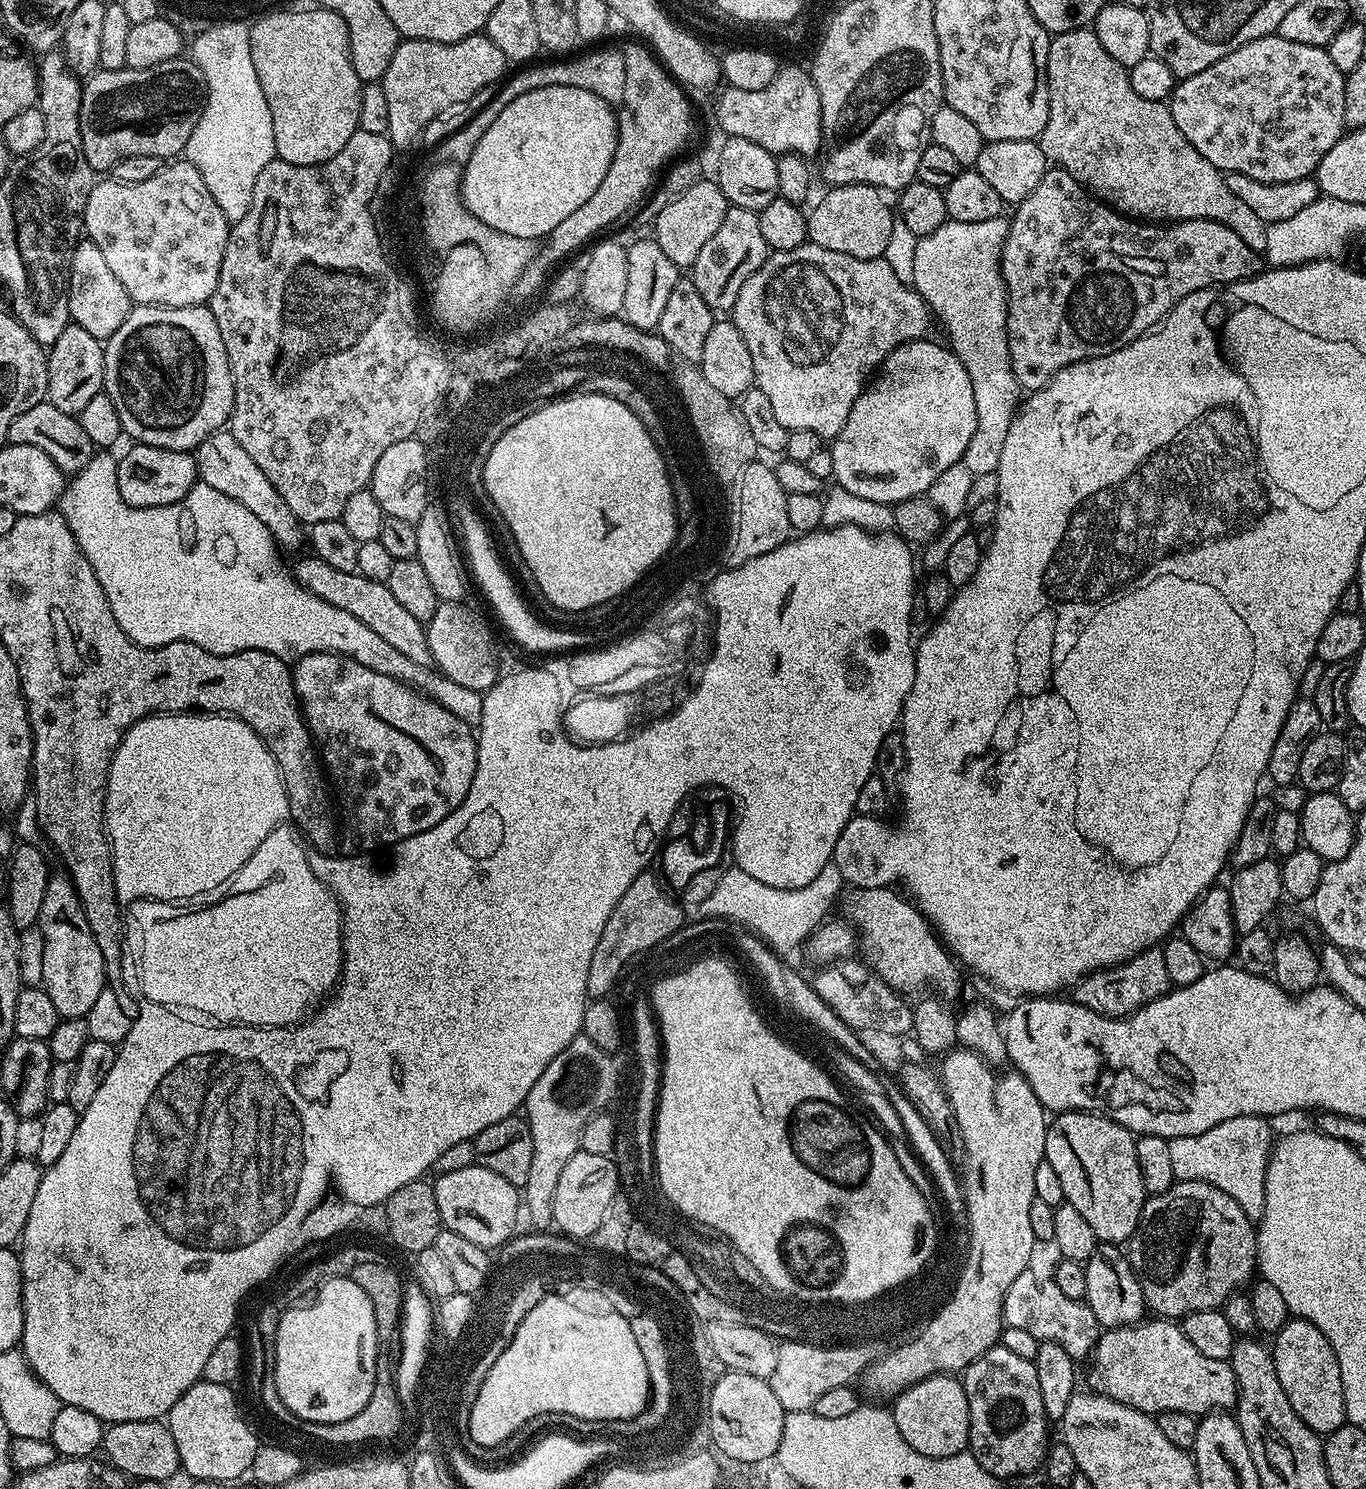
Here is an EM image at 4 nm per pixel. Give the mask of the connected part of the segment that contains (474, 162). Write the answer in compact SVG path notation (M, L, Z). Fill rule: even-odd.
M542 86L514 98L514 102L494 118L492 128L482 134L465 166L462 194L471 210L483 217L488 229L536 242L547 238L564 218L578 210L578 206L602 186L602 178L606 178L606 170L610 170L615 149L613 105L578 86ZM488 160L492 160L496 168L488 168Z

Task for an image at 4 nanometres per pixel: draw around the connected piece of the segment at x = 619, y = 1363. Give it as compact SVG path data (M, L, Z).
M540 1298L491 1366L470 1408L469 1436L475 1447L480 1450L496 1448L503 1440L510 1439L523 1424L547 1412L593 1422L629 1420L643 1412L650 1401L646 1361L635 1342L631 1319L620 1314L616 1310L610 1314L586 1314L569 1303L560 1304L559 1298Z

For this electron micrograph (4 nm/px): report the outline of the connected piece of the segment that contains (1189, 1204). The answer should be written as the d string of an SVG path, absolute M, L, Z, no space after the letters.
M1181 1180L1173 1184L1168 1192L1149 1195L1147 1199L1145 1199L1144 1209L1140 1215L1138 1235L1131 1236L1131 1238L1126 1241L1126 1255L1130 1266L1136 1270L1136 1277L1142 1286L1145 1305L1147 1305L1151 1311L1153 1308L1153 1310L1156 1311L1153 1313L1160 1318L1183 1318L1190 1315L1191 1312L1197 1312L1198 1310L1206 1310L1207 1308L1219 1309L1228 1297L1237 1295L1237 1293L1243 1289L1240 1287L1242 1287L1244 1283L1247 1285L1249 1281L1253 1279L1254 1273L1257 1271L1256 1234L1257 1229L1254 1227L1254 1222L1245 1214L1242 1210L1242 1206L1238 1206L1238 1202L1234 1202L1234 1198L1230 1198L1230 1194L1222 1194L1222 1190L1218 1190L1218 1186L1210 1186L1206 1182L1198 1182L1197 1180Z

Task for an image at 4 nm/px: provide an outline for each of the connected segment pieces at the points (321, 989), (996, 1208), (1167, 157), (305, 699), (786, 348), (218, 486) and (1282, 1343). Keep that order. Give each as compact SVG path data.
M281 826L262 841L262 846L258 846L258 850L254 854L250 854L250 858L246 858L246 866L242 866L242 870L238 870L238 874L234 874L226 882L222 882L222 886L214 886L214 890L206 890L206 894L198 894L183 902L134 901L130 906L130 912L136 919L137 926L140 927L138 971L143 999L147 1003L162 1004L172 1010L187 1010L189 1013L199 1014L201 1017L211 1018L213 1021L223 1022L228 1026L286 1028L301 1023L340 983L340 973L344 970L344 922L340 914L340 903L323 883L321 877L317 876L313 861L308 861L303 847L305 848L305 845L295 827Z
M957 1047L955 1050L949 1051L947 1055L943 1057L944 1060L944 1074L942 1073L942 1083L945 1094L948 1096L949 1104L952 1107L952 1116L957 1120L957 1129L960 1132L960 1137L963 1140L962 1147L962 1155L964 1154L964 1172L962 1168L962 1191L964 1194L964 1208L966 1209L966 1213L968 1212L968 1224L966 1223L966 1232L967 1232L967 1241L968 1241L968 1257L965 1259L967 1263L967 1271L964 1272L964 1279L960 1281L960 1289L959 1292L956 1293L956 1300L952 1300L952 1304L948 1305L948 1308L944 1309L944 1314L940 1316L939 1320L936 1320L934 1324L932 1324L931 1328L928 1328L927 1332L924 1333L924 1336L919 1337L918 1341L913 1341L909 1339L905 1342L901 1348L896 1348L893 1352L888 1352L884 1357L873 1359L872 1363L868 1365L866 1369L866 1379L868 1378L868 1388L873 1392L876 1396L889 1396L889 1398L895 1398L900 1395L901 1392L906 1391L910 1386L914 1386L918 1382L925 1380L926 1378L930 1378L931 1376L935 1376L937 1374L960 1374L963 1373L965 1368L968 1368L972 1363L975 1362L978 1358L982 1358L982 1354L986 1354L986 1350L990 1350L991 1348L997 1347L1000 1333L1004 1331L1006 1325L1004 1323L1004 1299L1006 1298L1006 1290L1010 1290L1010 1286L1014 1282L1014 1278L1018 1278L1018 1274L1022 1274L1023 1272L1029 1271L1030 1265L1028 1264L1032 1260L1032 1247L1038 1244L1036 1239L1036 1235L1034 1234L1034 1229L1030 1227L1030 1202L1036 1199L1036 1191L1034 1190L1034 1170L1038 1170L1038 1162L1042 1162L1044 1158L1044 1147L1046 1146L1046 1134L1048 1133L1048 1125L1049 1121L1047 1119L1044 1120L1044 1116L1046 1117L1046 1109L1044 1105L1038 1102L1038 1094L1034 1094L1034 1090L1030 1086L1030 1082L1026 1082L1026 1078L1020 1072L1015 1070L1007 1070L1008 1072L1000 1072L1004 1070L997 1070L993 1065L988 1064L986 1061L981 1058L976 1052L971 1052L968 1048Z
M1087 27L1075 28L1069 32L1055 33L1048 42L1046 78L1048 79L1050 114L1046 118L1046 126L1042 130L1038 142L1042 146L1048 161L1055 165L1055 167L1066 169L1083 188L1087 188L1092 193L1095 199L1107 204L1110 208L1116 209L1117 212L1129 218L1139 218L1144 222L1213 220L1219 224L1224 224L1230 230L1234 230L1234 234L1238 234L1238 238L1242 238L1242 242L1246 242L1246 246L1250 246L1250 250L1261 254L1264 253L1266 250L1266 230L1268 225L1264 223L1262 218L1258 218L1258 214L1254 214L1254 210L1250 210L1250 206L1246 206L1246 202L1242 202L1242 198L1234 195L1230 190L1230 186L1226 186L1224 181L1225 173L1219 172L1214 166L1210 166L1210 162L1206 162L1206 158L1202 158L1202 154L1198 154L1198 150L1194 150L1194 146L1190 146L1190 142L1186 142L1182 130L1178 130L1178 126L1174 126L1171 107L1167 103L1151 100L1150 98L1141 98L1137 94L1134 86L1130 86L1128 69L1123 68L1118 62L1114 62L1114 58L1110 58L1110 54L1106 54L1106 46L1102 46L1102 42L1098 42L1096 31L1091 27Z
M315 652L306 654L295 661L292 668L292 685L296 688L296 698L304 714L304 723L312 734L318 748L318 755L326 769L327 779L334 789L334 796L340 799L339 815L342 817L342 828L348 831L348 837L343 837L344 844L349 853L372 854L385 846L397 844L400 840L410 838L414 834L422 834L422 830L430 830L442 822L442 818L449 816L459 804L464 801L470 790L470 782L474 782L476 773L476 746L477 737L473 729L462 718L458 718L450 710L446 710L437 700L432 700L423 692L410 688L408 685L390 678L386 674L378 674L378 670L370 670L370 666L362 666L351 656L339 656L337 652Z
M805 242L789 252L772 252L768 261L750 278L746 278L746 286L738 290L738 298L734 302L730 319L738 326L742 338L746 338L746 347L750 349L750 358L754 362L754 374L756 375L755 387L766 394L770 406L774 409L774 415L778 422L786 426L789 432L794 430L814 430L821 441L831 442L836 435L846 426L846 418L850 418L850 410L854 408L854 402L858 394L864 389L870 377L884 363L884 359L898 346L902 346L911 340L919 340L925 335L928 328L928 316L930 320L930 309L911 284L903 284L897 275L891 270L889 262L883 258L878 260L863 260L862 258L850 258L850 254L838 254L834 250L826 250L822 246L811 242Z
M221 430L210 434L210 438L206 438L197 446L194 455L199 483L214 486L214 490L226 494L226 498L234 498L234 502L242 502L242 506L246 506L246 510L250 510L250 514L254 514L254 518L258 518L258 522L262 522L262 526L270 530L272 539L281 549L296 548L300 543L302 545L305 543L305 525L294 514L294 510L286 506L282 494L274 490L270 478L262 474L261 468L254 463L254 458L250 458L250 454L242 450L238 438L234 438L232 431Z
M1289 1318L1286 1326L1275 1333L1270 1351L1274 1358L1274 1370L1278 1370L1278 1382L1294 1406L1294 1414L1318 1434L1338 1430L1347 1421L1346 1402L1342 1394L1342 1370L1338 1370L1338 1358L1326 1342L1326 1334L1305 1320Z

